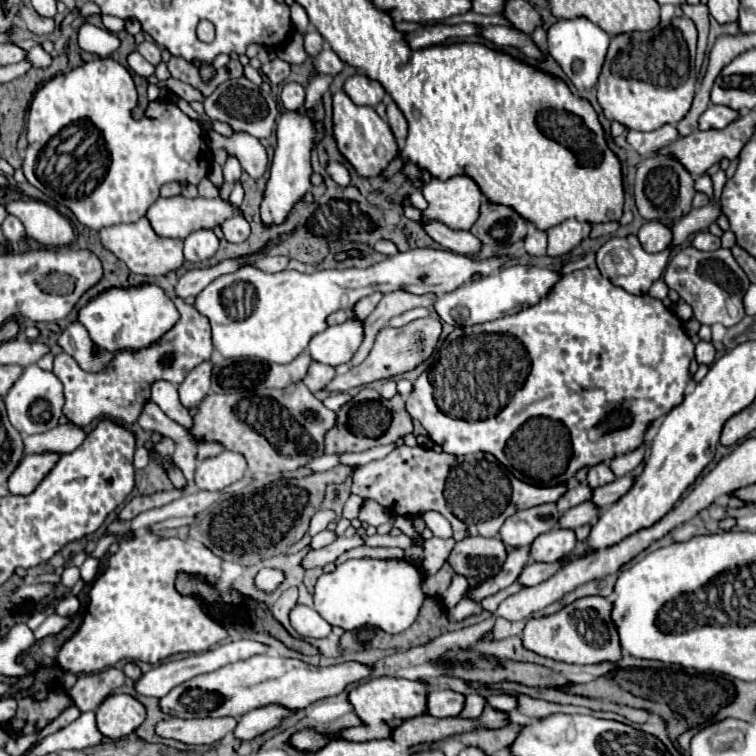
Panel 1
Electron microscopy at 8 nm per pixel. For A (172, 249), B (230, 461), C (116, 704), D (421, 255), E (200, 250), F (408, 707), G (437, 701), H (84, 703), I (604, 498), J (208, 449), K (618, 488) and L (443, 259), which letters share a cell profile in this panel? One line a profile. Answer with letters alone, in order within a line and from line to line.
A
B
C
D L
E
F
G
H
I K
J

